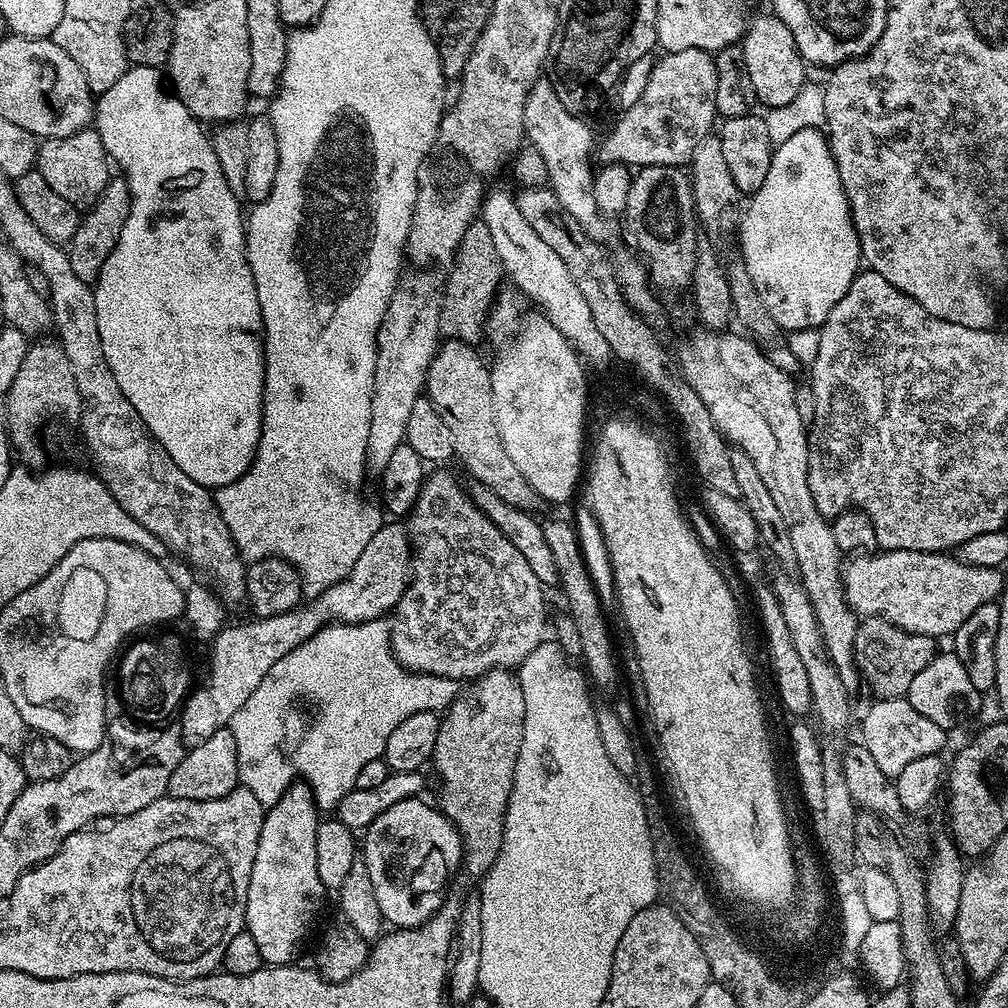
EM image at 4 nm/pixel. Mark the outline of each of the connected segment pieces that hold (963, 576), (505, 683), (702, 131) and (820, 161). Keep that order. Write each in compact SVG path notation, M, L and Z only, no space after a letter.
M918 550L853 556L842 568L844 596L857 617L880 616L902 630L933 638L951 637L978 606L993 603L1002 591L1000 574L1000 568L970 565L944 552Z
M493 668L484 676L477 676L451 701L448 713L443 713L438 730L438 742L432 751L431 763L436 764L440 775L440 801L438 807L461 833L466 834L466 852L472 855L472 872L483 878L490 870L502 844L506 806L510 802L510 790L514 786L514 774L525 740L524 719L526 698L522 698L522 686L511 671Z
M691 48L664 52L661 57L652 65L650 82L642 98L638 98L634 106L623 109L619 113L620 121L609 130L601 144L599 141L601 165L627 164L636 170L646 166L678 168L691 161L694 150L713 131L718 120L718 80L713 53Z
M807 128L806 130L798 130L798 134L794 134L794 138L788 138L786 142L775 145L772 161L770 162L770 171L766 174L766 182L762 182L762 186L756 192L751 193L749 200L752 201L749 202L748 209L744 212L744 221L740 224L741 254L739 255L742 257L750 277L754 280L758 297L766 304L766 309L770 312L770 318L774 318L778 328L785 333L806 330L807 328L819 329L820 325L826 322L830 310L834 310L834 306L838 306L838 302L842 302L846 290L850 290L854 278L862 268L860 239L856 233L856 228L852 225L848 199L844 193L842 182L838 178L838 166L834 162L832 151L828 148L827 135L816 128Z

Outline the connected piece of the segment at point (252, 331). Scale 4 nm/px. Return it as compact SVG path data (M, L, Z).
M129 67L122 78L118 78L114 86L110 86L110 90L99 93L95 101L94 127L102 138L109 161L124 171L121 173L128 182L128 192L132 196L126 226L122 226L122 234L114 250L110 250L110 258L106 258L100 277L94 285L94 306L98 310L102 354L114 374L114 382L122 386L122 394L126 394L130 406L138 410L138 418L142 418L153 438L163 446L166 454L170 454L170 458L174 458L178 470L194 478L194 482L198 482L203 488L221 488L242 478L242 474L246 474L252 464L262 434L264 413L264 319L262 306L258 302L258 286L254 286L254 274L248 261L248 247L244 237L246 216L243 211L240 213L241 197L236 196L230 186L226 186L226 174L222 174L222 166L218 166L218 154L214 154L214 146L205 125L194 119L190 110L186 110L180 99L169 91L159 68Z

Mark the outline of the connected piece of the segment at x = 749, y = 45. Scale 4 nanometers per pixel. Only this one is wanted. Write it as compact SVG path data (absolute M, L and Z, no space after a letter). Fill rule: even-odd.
M771 14L753 15L744 29L742 47L754 94L761 105L764 103L765 109L786 106L786 102L790 102L794 94L804 88L806 62L800 56L798 46L794 42L794 34L790 34L790 26L786 26L786 22Z

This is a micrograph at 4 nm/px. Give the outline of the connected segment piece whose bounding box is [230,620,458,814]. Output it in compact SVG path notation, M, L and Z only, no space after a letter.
M371 620L361 624L333 622L321 628L309 640L302 642L302 646L290 650L282 659L274 662L274 666L270 666L270 674L266 674L266 678L262 678L258 690L254 690L254 694L250 694L250 698L246 698L242 710L238 710L238 714L234 714L230 727L234 734L234 743L238 745L240 784L246 790L250 790L250 794L254 794L254 798L258 798L258 802L271 806L274 802L278 802L278 798L282 798L282 794L297 778L302 778L303 783L312 787L312 793L316 795L316 806L321 813L331 813L338 806L338 802L342 798L346 798L348 791L356 787L358 770L362 770L364 762L374 762L383 757L386 738L390 738L390 730L402 726L402 722L406 722L406 718L410 718L410 714L436 712L443 696L452 698L457 695L457 681L448 680L445 676L423 676L421 672L412 672L401 666L392 652L391 627L384 626L380 632L380 626L382 626L380 620Z

